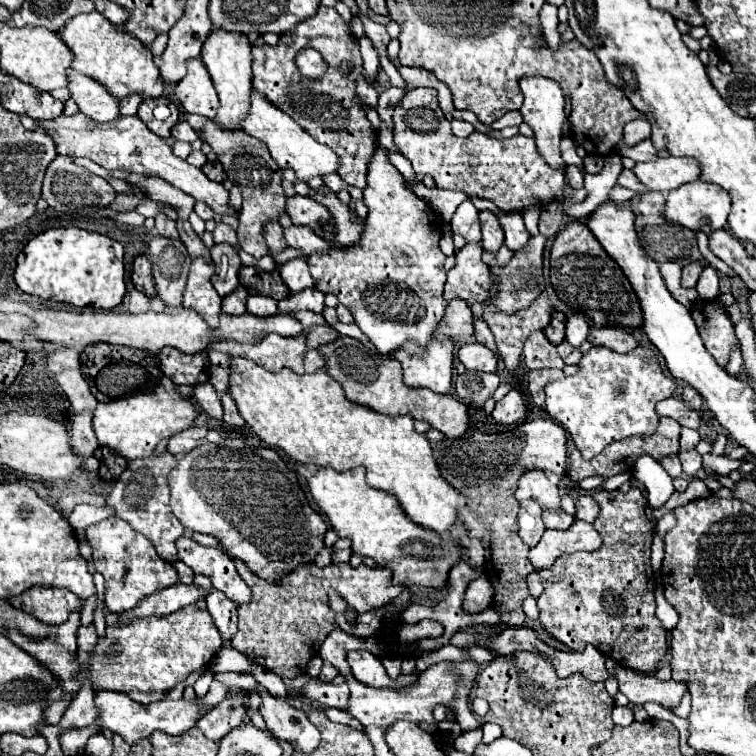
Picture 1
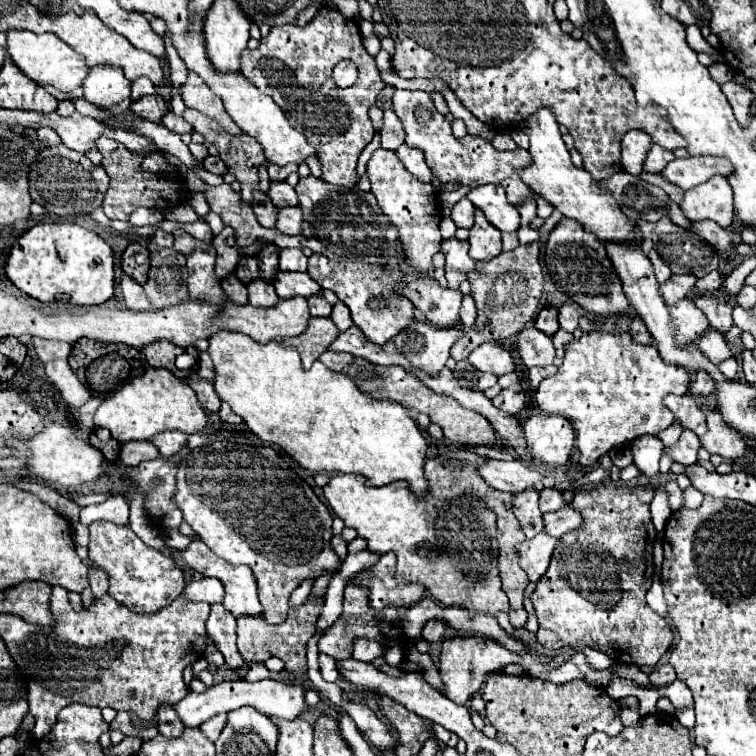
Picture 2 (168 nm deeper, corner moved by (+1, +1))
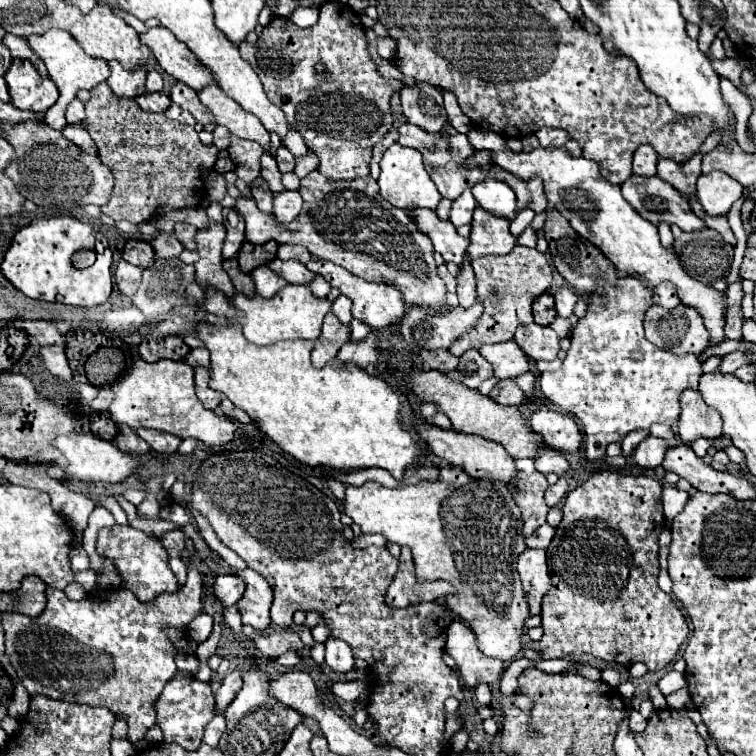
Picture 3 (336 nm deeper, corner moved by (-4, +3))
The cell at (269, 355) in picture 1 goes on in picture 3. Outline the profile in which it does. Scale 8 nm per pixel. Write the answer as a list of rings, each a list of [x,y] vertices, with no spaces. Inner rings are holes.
[[[330,311],[324,317],[324,325],[322,325],[322,333],[314,343],[314,351],[312,351],[312,365],[314,367],[324,367],[330,359],[334,359],[340,351],[340,347],[348,341],[350,335],[350,325],[342,325],[338,321],[338,317]]]

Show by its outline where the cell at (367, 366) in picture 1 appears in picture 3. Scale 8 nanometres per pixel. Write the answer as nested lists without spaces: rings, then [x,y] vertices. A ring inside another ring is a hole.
[[[422,371],[414,373],[412,377],[414,377],[414,393],[422,401],[432,401],[440,413],[448,415],[458,433],[474,433],[488,441],[500,443],[514,459],[534,459],[538,449],[544,447],[544,441],[530,429],[530,423],[520,415],[518,407],[498,405],[490,397],[484,397],[478,389],[464,387],[464,383],[448,377],[442,371]]]

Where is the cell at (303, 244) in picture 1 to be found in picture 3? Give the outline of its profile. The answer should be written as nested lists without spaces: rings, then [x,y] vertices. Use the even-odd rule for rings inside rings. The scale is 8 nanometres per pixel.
[[[280,191],[274,195],[274,217],[280,223],[290,223],[302,209],[302,197],[298,191]]]

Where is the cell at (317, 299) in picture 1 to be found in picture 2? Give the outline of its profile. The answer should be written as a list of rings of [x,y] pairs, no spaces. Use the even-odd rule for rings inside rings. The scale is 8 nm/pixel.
[[[279,271],[273,283],[279,299],[293,299],[293,297],[313,297],[321,293],[317,281],[313,281],[307,273],[283,273]]]

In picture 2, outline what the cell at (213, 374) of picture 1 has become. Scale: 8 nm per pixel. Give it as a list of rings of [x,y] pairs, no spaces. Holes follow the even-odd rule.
[[[209,353],[199,355],[199,359],[197,359],[197,375],[207,379],[207,381],[215,379],[215,367],[213,367],[213,361],[211,361]]]

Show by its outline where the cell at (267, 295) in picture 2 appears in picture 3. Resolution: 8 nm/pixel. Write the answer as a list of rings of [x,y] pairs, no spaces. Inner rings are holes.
[[[266,265],[256,267],[252,271],[252,277],[254,277],[254,283],[256,283],[256,293],[260,297],[274,297],[286,285],[284,279],[280,279],[280,275],[276,275]]]

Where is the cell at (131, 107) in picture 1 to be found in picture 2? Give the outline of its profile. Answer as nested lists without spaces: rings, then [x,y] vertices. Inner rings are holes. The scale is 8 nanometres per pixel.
[[[135,79],[135,81],[133,81],[131,101],[137,101],[139,97],[143,97],[143,95],[149,95],[149,93],[157,93],[155,85],[153,85],[149,79]]]

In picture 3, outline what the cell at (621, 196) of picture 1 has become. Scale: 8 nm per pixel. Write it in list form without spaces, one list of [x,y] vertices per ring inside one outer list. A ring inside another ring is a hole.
[[[632,175],[624,185],[622,185],[622,195],[624,199],[648,221],[652,221],[654,225],[658,225],[660,221],[666,221],[668,225],[678,225],[682,231],[696,231],[696,229],[704,229],[704,221],[700,217],[696,217],[688,205],[688,201],[666,181],[662,181],[660,177],[640,177],[640,175]]]

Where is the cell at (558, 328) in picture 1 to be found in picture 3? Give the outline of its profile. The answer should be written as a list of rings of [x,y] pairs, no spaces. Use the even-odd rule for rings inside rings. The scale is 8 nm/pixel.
[[[548,293],[540,295],[540,299],[536,299],[536,303],[532,307],[534,307],[534,321],[538,325],[550,325],[554,321],[556,309],[554,309],[552,295],[548,295]]]

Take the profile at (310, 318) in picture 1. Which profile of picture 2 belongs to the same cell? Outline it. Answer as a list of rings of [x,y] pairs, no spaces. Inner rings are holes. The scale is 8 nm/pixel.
[[[413,323],[409,329],[403,329],[393,343],[395,349],[409,359],[413,369],[425,371],[433,377],[445,367],[449,351],[459,337],[463,337],[459,327],[439,329],[427,323]]]

